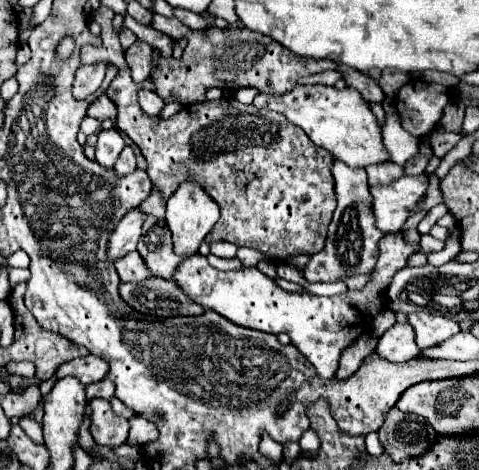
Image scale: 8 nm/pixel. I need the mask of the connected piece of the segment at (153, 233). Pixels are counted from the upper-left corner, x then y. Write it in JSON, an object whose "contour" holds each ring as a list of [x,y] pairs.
{"contour":[[[148,216],[142,224],[138,252],[146,260],[148,268],[162,278],[172,278],[176,266],[184,260],[172,252],[172,238],[166,222],[154,216]]]}

